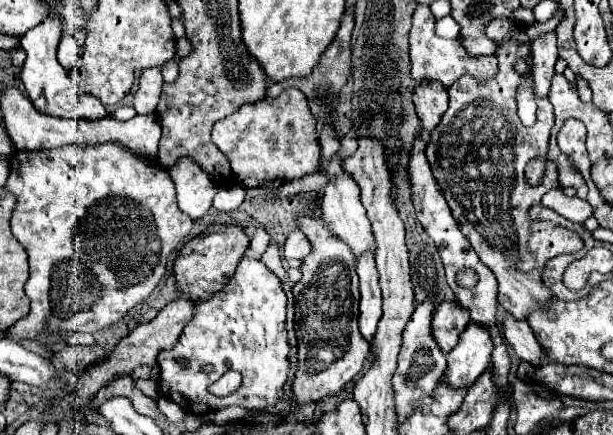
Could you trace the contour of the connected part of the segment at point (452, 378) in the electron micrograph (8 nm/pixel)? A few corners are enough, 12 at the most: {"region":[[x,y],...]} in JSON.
{"region":[[469,322],[443,382],[469,388],[491,364],[489,332]]}

